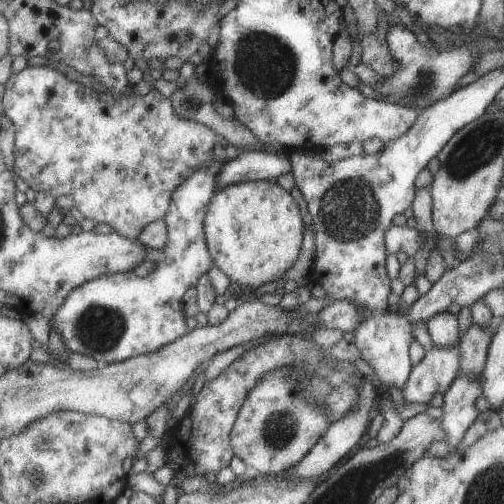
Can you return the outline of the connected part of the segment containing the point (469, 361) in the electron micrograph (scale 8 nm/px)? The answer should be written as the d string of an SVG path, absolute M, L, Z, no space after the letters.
M497 320L487 327L482 328L476 323L472 323L470 327L465 330L461 336L461 368L460 373L472 373L473 375L480 375L484 370L491 338L495 332Z

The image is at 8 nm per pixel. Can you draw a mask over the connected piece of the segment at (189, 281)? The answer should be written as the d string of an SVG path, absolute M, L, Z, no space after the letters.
M213 160L212 165L199 167L174 189L168 214L163 218L167 224L167 245L162 249L166 260L160 261L155 271L145 277L134 272L112 273L90 279L70 293L51 326L70 350L105 366L152 354L188 332L182 296L214 266L205 237L205 214L216 191L215 178L220 167Z

